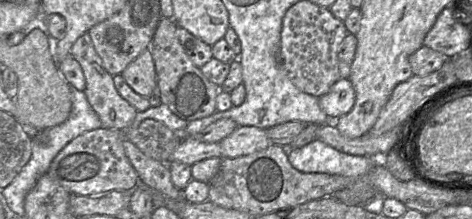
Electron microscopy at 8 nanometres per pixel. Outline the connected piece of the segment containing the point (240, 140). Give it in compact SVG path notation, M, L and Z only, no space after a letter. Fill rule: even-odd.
M238 126L219 144L222 159L249 155L272 145L266 130L256 126Z

